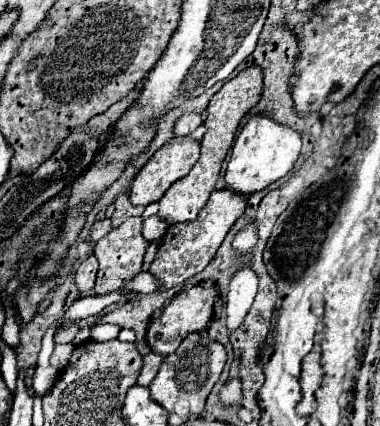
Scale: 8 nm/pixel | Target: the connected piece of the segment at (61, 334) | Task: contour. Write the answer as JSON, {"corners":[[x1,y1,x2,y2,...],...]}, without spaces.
{"corners":[[77,325,61,327,61,329,57,329,57,333,55,333,55,343,73,343,73,339,77,337,77,333,79,333,79,327,77,327]]}

